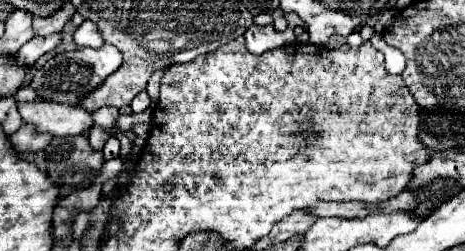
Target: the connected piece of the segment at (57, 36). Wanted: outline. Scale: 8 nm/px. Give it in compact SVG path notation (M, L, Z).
M53 33L53 35L47 35L47 37L33 37L31 41L27 41L19 53L17 53L17 59L25 61L25 63L35 63L41 55L53 51L59 43L61 43L63 35L61 33Z

